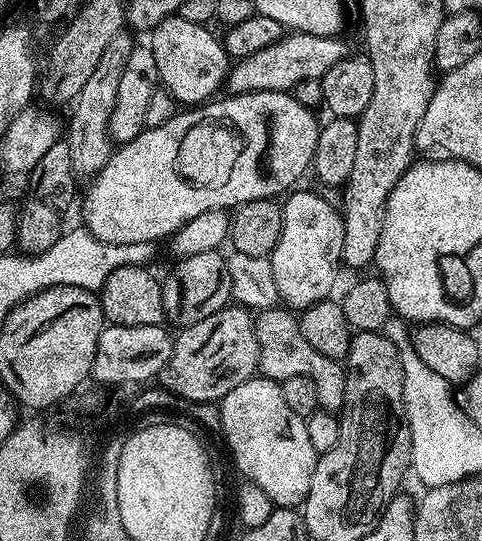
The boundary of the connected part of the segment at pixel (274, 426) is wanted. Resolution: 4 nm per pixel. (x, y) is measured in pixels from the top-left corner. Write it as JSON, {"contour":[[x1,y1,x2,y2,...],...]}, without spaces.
{"contour":[[254,377,243,381,243,385,235,385,235,389,231,389,231,393,227,393,219,401,219,431,225,434,225,443,229,446,238,469,245,474,244,478,250,483,259,485,259,489,263,489,263,493,271,497,274,508,297,509,304,504,311,485,311,473,315,473,319,452,307,438,305,420,287,406,278,380]]}

